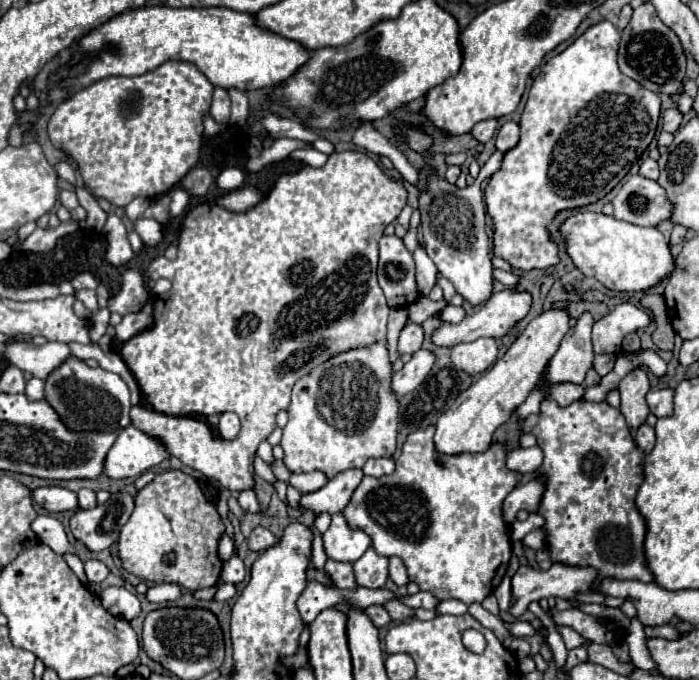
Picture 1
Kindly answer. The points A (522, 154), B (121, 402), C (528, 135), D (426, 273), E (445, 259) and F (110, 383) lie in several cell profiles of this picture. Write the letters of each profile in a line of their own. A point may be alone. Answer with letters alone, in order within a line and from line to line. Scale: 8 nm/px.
A C
B F
D
E

